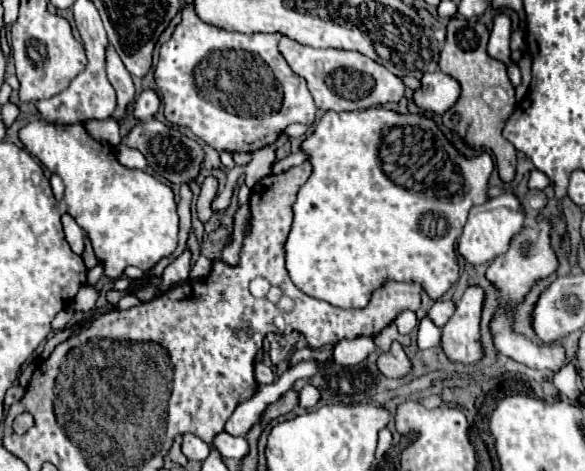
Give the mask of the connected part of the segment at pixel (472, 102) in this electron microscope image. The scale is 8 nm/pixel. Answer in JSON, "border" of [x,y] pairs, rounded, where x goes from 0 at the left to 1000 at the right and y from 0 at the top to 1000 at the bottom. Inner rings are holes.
{"border":[[[773,38],[766,47],[766,68],[762,68],[762,93],[752,110],[752,149],[766,161],[773,161],[776,170],[786,174],[790,183],[790,200],[783,208],[783,217],[762,238],[762,268],[773,272],[773,280],[803,314],[817,318],[817,314],[831,314],[844,327],[848,335],[848,357],[855,369],[858,386],[875,386],[879,369],[882,369],[882,318],[879,310],[872,310],[872,301],[865,301],[865,293],[858,293],[858,268],[862,255],[879,238],[879,183],[868,166],[865,140],[844,123],[834,119],[831,110],[831,93],[834,93],[834,59],[817,47],[817,42],[797,42],[797,38]],[[841,183],[855,183],[868,195],[872,212],[858,234],[841,234],[827,212],[824,212],[824,195],[841,187]]]}

